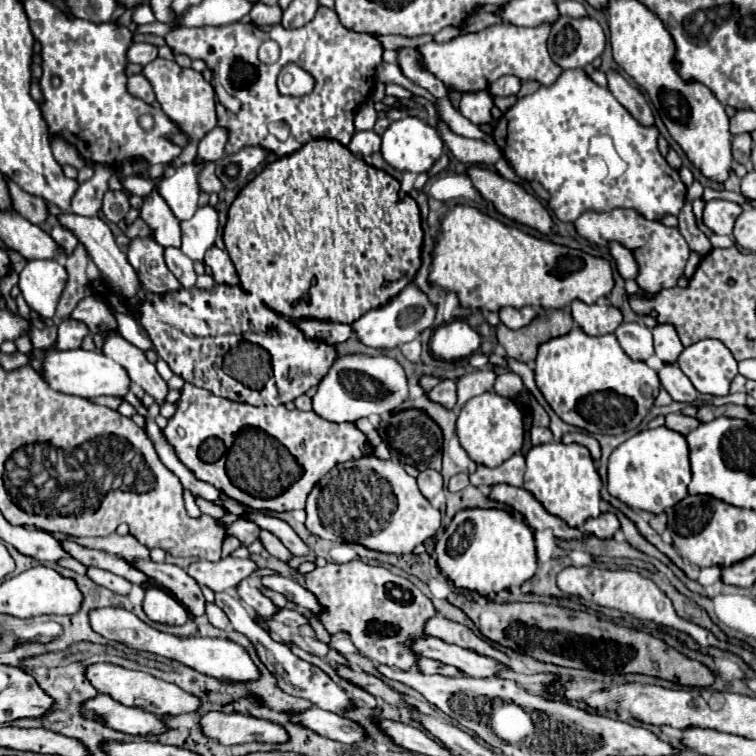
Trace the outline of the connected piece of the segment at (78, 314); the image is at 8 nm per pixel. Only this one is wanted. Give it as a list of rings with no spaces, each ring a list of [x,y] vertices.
[[[90,294],[78,303],[72,312],[72,318],[88,326],[96,348],[100,348],[106,342],[108,332],[118,332],[118,322],[114,314],[106,304]]]

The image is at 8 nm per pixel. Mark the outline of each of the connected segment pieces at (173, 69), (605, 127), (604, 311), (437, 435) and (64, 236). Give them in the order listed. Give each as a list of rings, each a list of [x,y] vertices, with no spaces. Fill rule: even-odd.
[[[160,57],[156,58],[154,62],[146,64],[142,74],[152,82],[156,100],[160,102],[166,116],[170,116],[180,126],[180,130],[190,136],[190,144],[184,146],[184,154],[180,154],[180,158],[176,158],[176,162],[172,162],[172,164],[180,166],[180,162],[192,162],[192,158],[196,158],[198,140],[204,138],[204,134],[210,132],[218,124],[212,84],[206,82],[200,72],[196,72],[192,68],[182,68],[176,62]]]
[[[582,68],[566,70],[560,74],[556,84],[548,88],[538,88],[534,94],[520,98],[494,126],[494,140],[500,146],[504,158],[516,170],[518,176],[540,182],[550,192],[548,206],[562,222],[574,222],[586,210],[614,210],[614,208],[634,208],[648,220],[658,220],[664,214],[678,216],[680,208],[686,202],[686,186],[678,176],[678,170],[672,170],[668,162],[658,152],[658,130],[640,126],[628,110],[614,98],[608,88],[598,86]],[[598,134],[610,134],[616,146],[616,152],[622,154],[628,170],[624,176],[616,178],[614,182],[604,182],[604,168],[598,168],[600,162],[588,156],[588,140]]]
[[[580,300],[572,302],[572,318],[586,334],[598,336],[598,334],[610,334],[622,324],[622,312],[608,304],[608,302],[596,302],[596,304],[584,304]]]
[[[408,408],[408,410],[400,410],[400,412],[390,412],[386,418],[382,418],[376,426],[382,442],[388,446],[388,450],[398,456],[398,460],[402,464],[410,464],[418,470],[426,470],[432,468],[436,472],[440,472],[442,468],[442,442],[444,442],[444,434],[440,430],[440,426],[424,412],[418,408]]]
[[[56,224],[50,234],[52,234],[52,238],[56,238],[56,242],[60,242],[60,246],[64,248],[64,254],[70,256],[70,250],[74,250],[74,246],[78,244],[78,238],[68,228],[64,228],[60,224]]]

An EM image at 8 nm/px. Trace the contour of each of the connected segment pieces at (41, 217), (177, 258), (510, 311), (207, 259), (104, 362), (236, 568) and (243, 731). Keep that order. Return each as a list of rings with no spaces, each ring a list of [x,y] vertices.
[[[8,180],[8,188],[10,188],[10,196],[12,196],[12,204],[14,210],[18,214],[22,214],[24,218],[28,218],[32,224],[42,224],[48,218],[48,206],[46,200],[32,196],[24,190],[20,190],[20,186],[16,186],[12,180]]]
[[[172,246],[164,248],[164,260],[170,272],[178,278],[178,282],[184,288],[192,288],[196,284],[198,274],[194,272],[194,264],[190,258],[184,258],[184,254],[180,254],[180,248],[172,248]]]
[[[508,306],[508,308],[500,308],[500,320],[508,326],[508,328],[512,328],[512,330],[518,330],[518,328],[522,328],[522,326],[526,326],[534,316],[536,316],[536,310],[532,308],[520,308],[520,310],[516,310],[516,308],[512,308],[512,306]]]
[[[212,246],[212,250],[208,250],[208,254],[204,256],[204,264],[208,264],[205,265],[205,273],[214,276],[216,284],[230,284],[230,286],[238,284],[236,268],[226,250]]]
[[[82,348],[78,350],[50,350],[44,356],[42,362],[44,368],[44,378],[46,382],[64,394],[72,396],[82,396],[82,398],[94,398],[94,396],[114,396],[114,398],[124,398],[132,390],[132,380],[126,372],[124,366],[114,362],[112,358],[104,356],[100,350],[86,352]]]
[[[228,556],[218,562],[198,560],[188,568],[188,574],[200,586],[208,586],[212,592],[224,592],[230,588],[238,588],[238,584],[256,570],[260,570],[260,566],[252,560]]]
[[[208,712],[202,716],[202,730],[206,736],[226,746],[246,744],[246,742],[286,744],[290,740],[284,726],[246,714]]]

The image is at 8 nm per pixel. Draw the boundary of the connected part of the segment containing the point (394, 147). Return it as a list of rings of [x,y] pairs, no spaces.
[[[404,116],[392,122],[388,130],[382,134],[382,156],[392,168],[400,172],[414,172],[414,174],[428,172],[430,166],[440,158],[442,148],[444,148],[444,142],[438,130],[426,124],[424,120],[420,120],[418,116]]]

